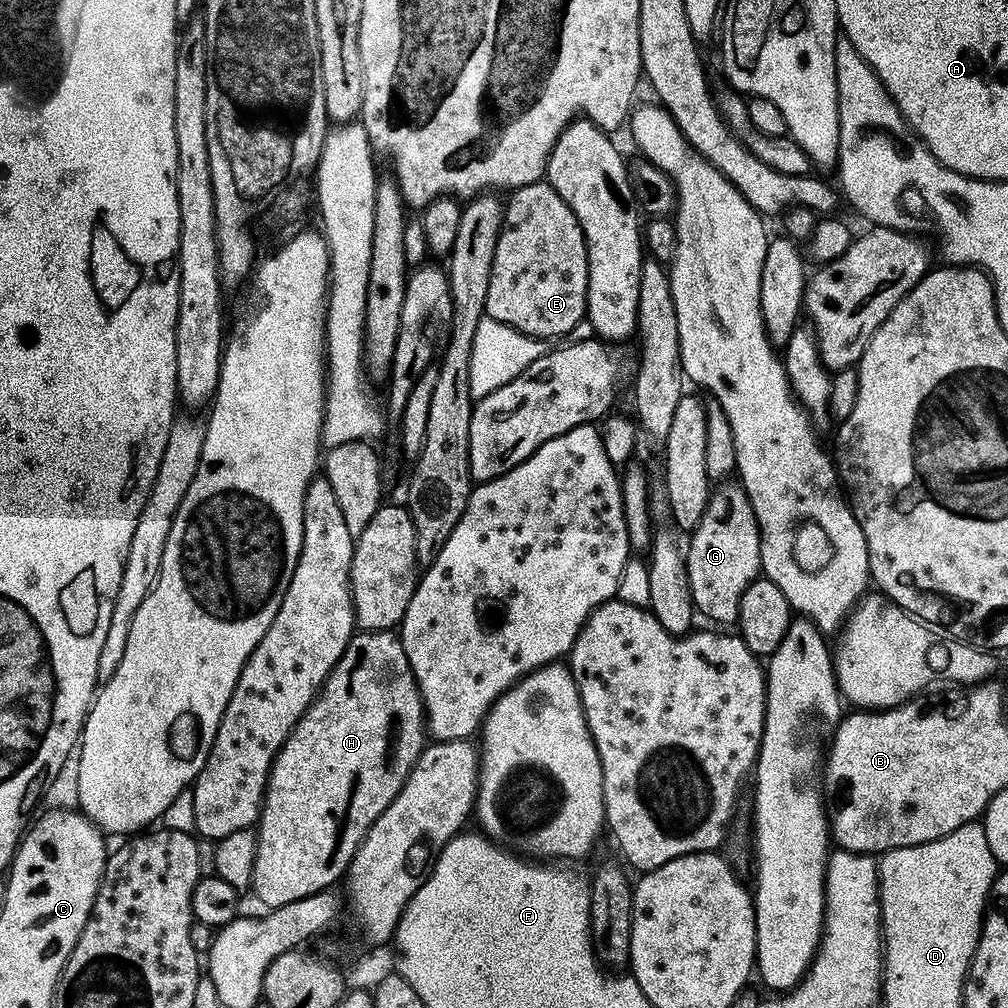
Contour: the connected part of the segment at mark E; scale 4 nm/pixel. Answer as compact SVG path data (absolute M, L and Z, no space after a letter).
M547 182L527 184L511 193L504 210L504 228L494 250L494 266L490 286L486 290L487 319L525 332L528 336L549 338L567 337L579 320L585 319L588 307L587 244L582 226L570 206Z

